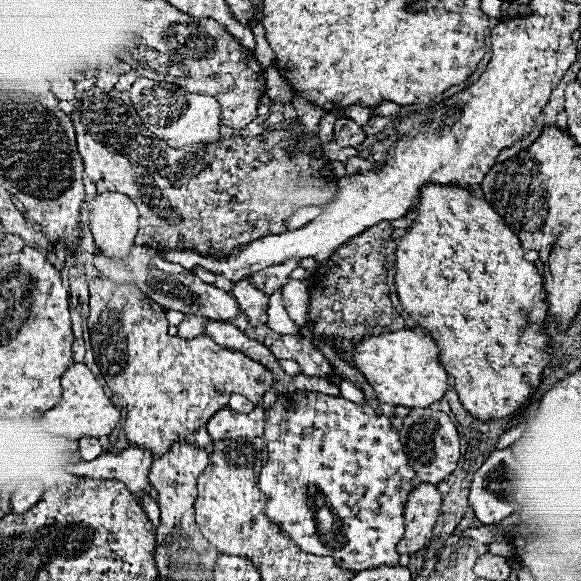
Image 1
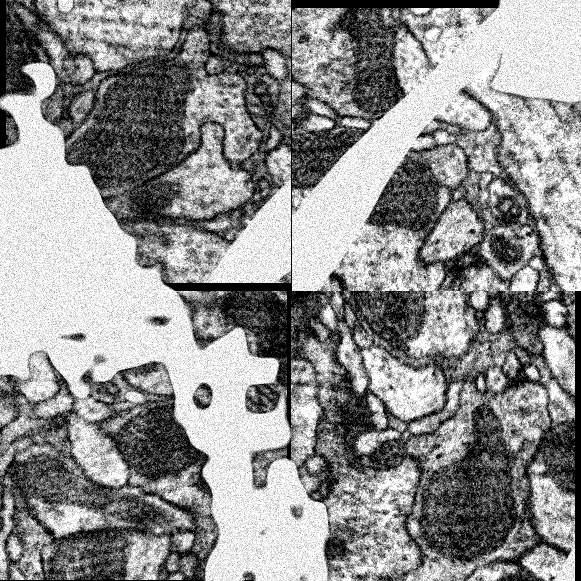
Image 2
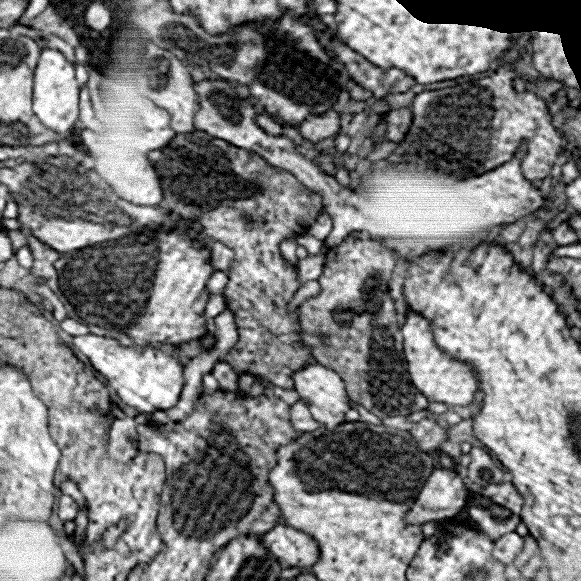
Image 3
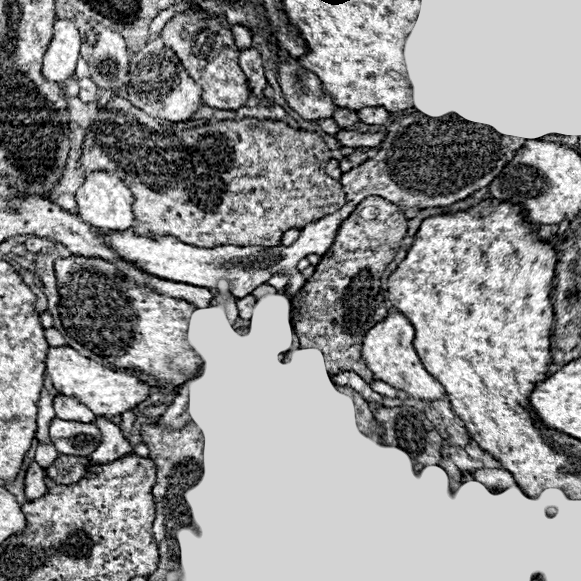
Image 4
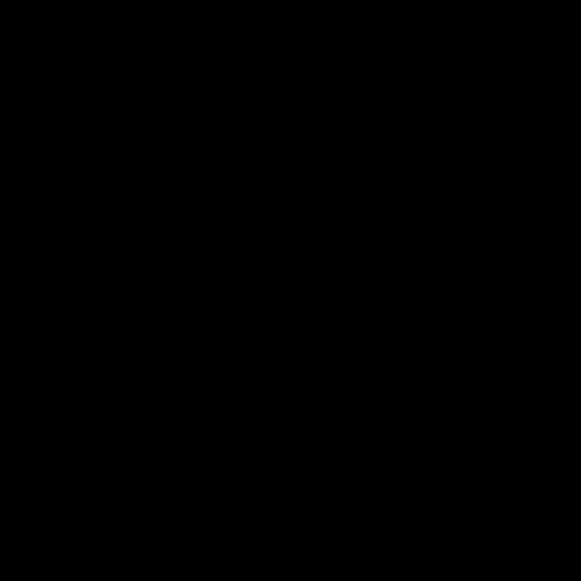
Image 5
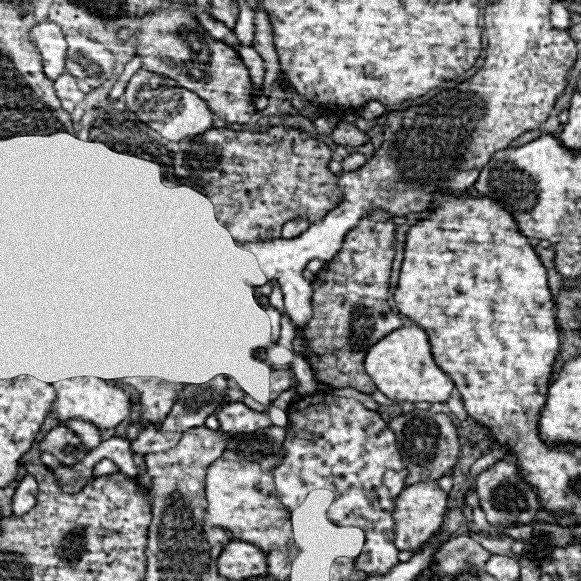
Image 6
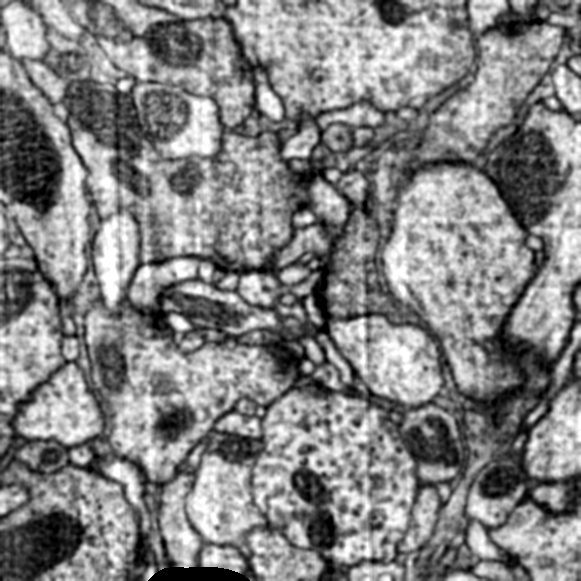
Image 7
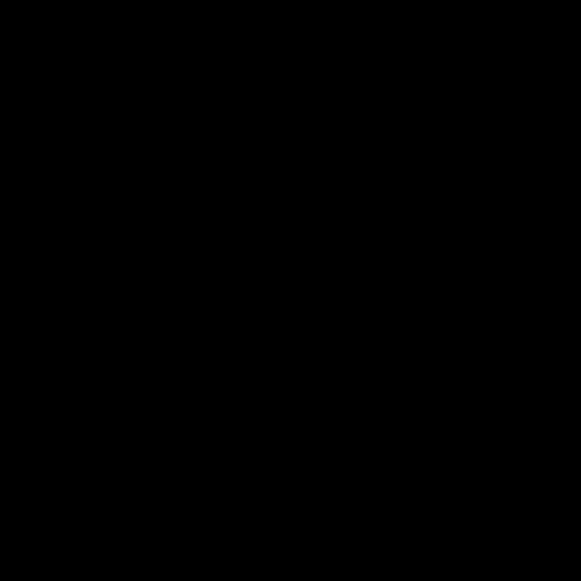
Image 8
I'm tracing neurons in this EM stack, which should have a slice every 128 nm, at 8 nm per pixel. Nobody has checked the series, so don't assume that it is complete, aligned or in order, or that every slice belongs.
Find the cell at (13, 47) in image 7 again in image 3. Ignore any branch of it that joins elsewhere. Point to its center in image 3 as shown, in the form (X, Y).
(56, 101)

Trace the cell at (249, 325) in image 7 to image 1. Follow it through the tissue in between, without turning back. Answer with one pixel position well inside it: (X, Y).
(167, 285)

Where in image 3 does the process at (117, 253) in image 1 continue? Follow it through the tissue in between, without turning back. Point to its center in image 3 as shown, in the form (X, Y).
(130, 173)

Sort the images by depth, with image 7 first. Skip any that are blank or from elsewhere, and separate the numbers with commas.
7, 1, 6, 4, 2, 3

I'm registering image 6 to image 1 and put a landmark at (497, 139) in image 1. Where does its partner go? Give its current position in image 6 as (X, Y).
(494, 130)

